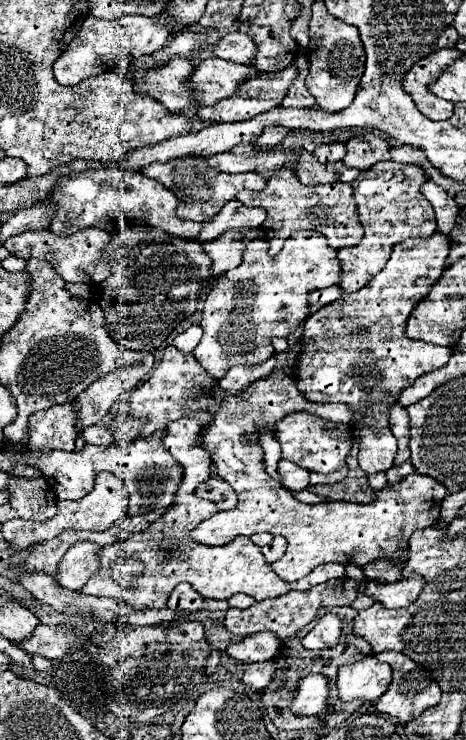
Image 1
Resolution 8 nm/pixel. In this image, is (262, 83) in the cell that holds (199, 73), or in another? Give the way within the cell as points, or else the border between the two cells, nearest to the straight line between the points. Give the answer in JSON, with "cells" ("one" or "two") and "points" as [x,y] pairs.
{"cells":"two","points":[[199,107],[213,106],[213,104],[220,102],[223,98],[232,96],[245,80],[255,77],[258,73]]}

